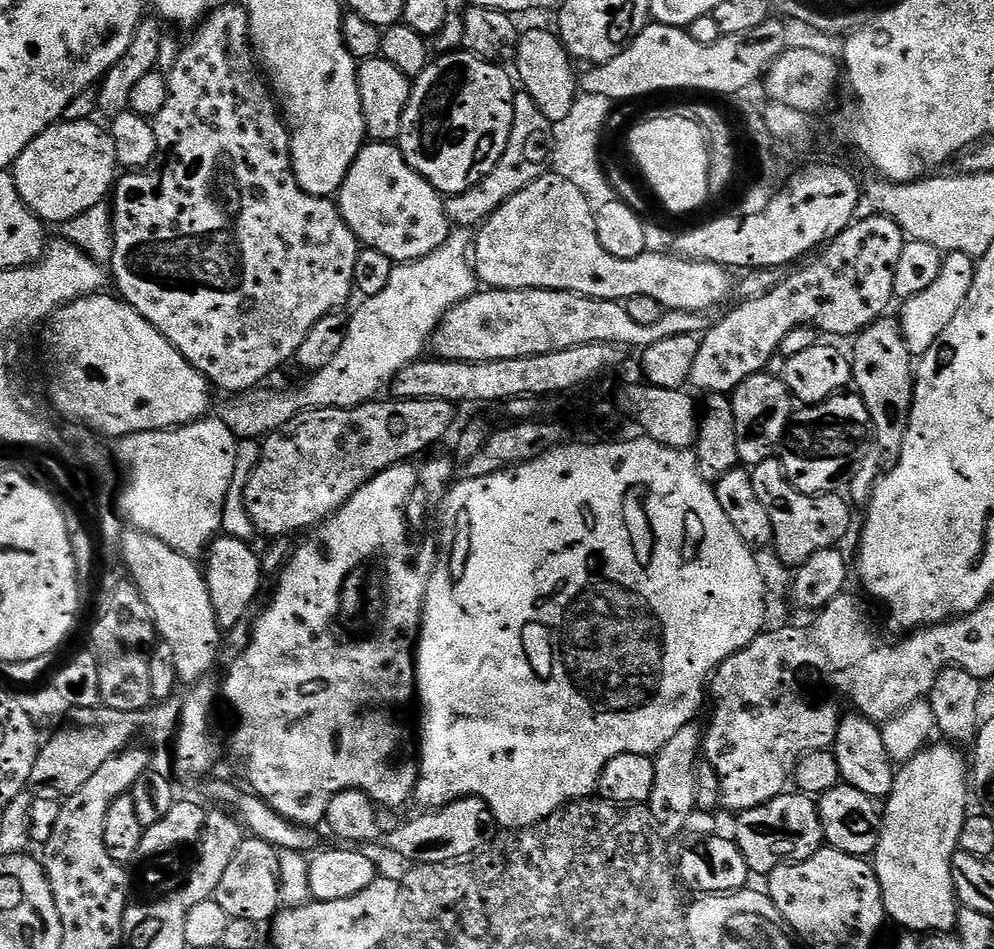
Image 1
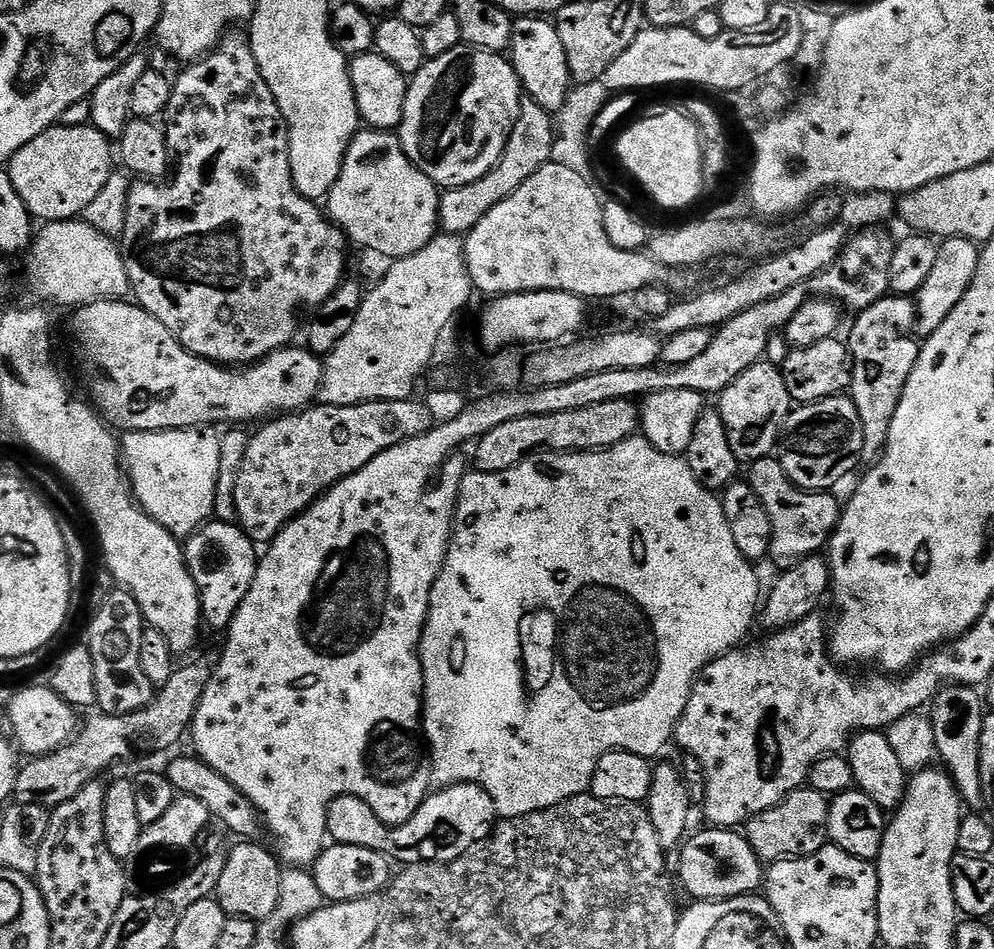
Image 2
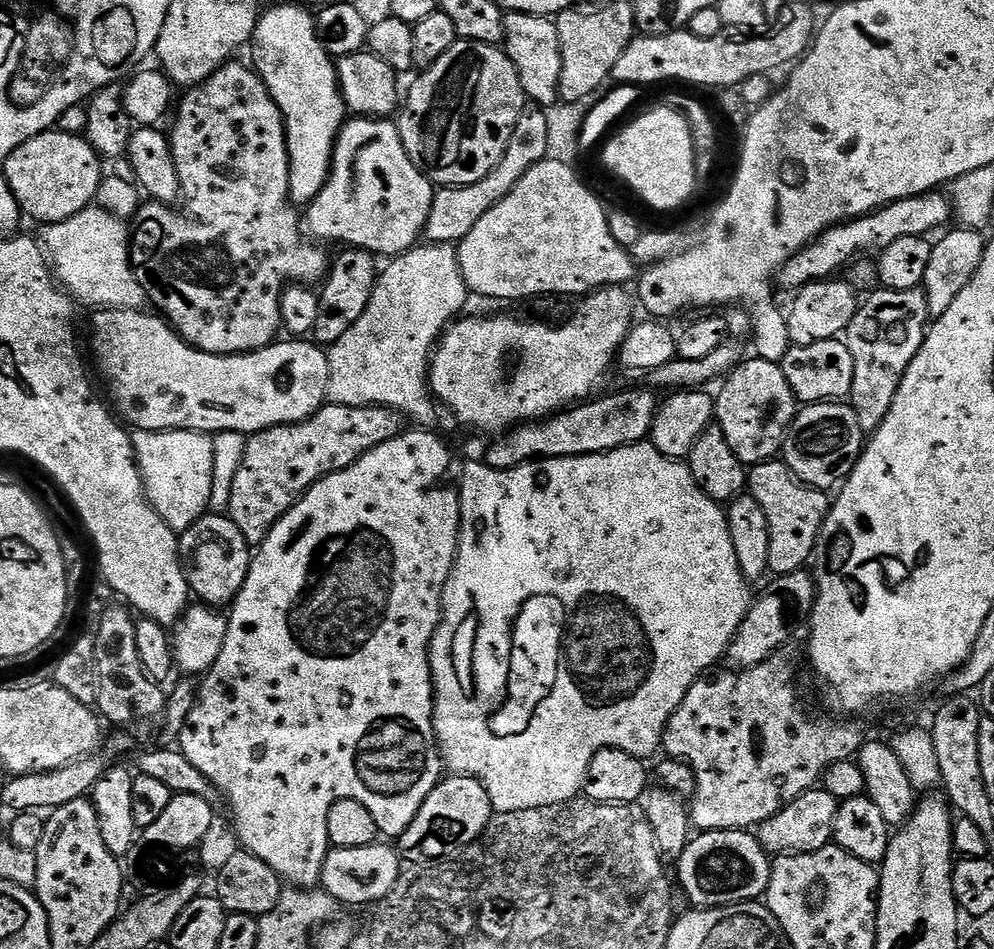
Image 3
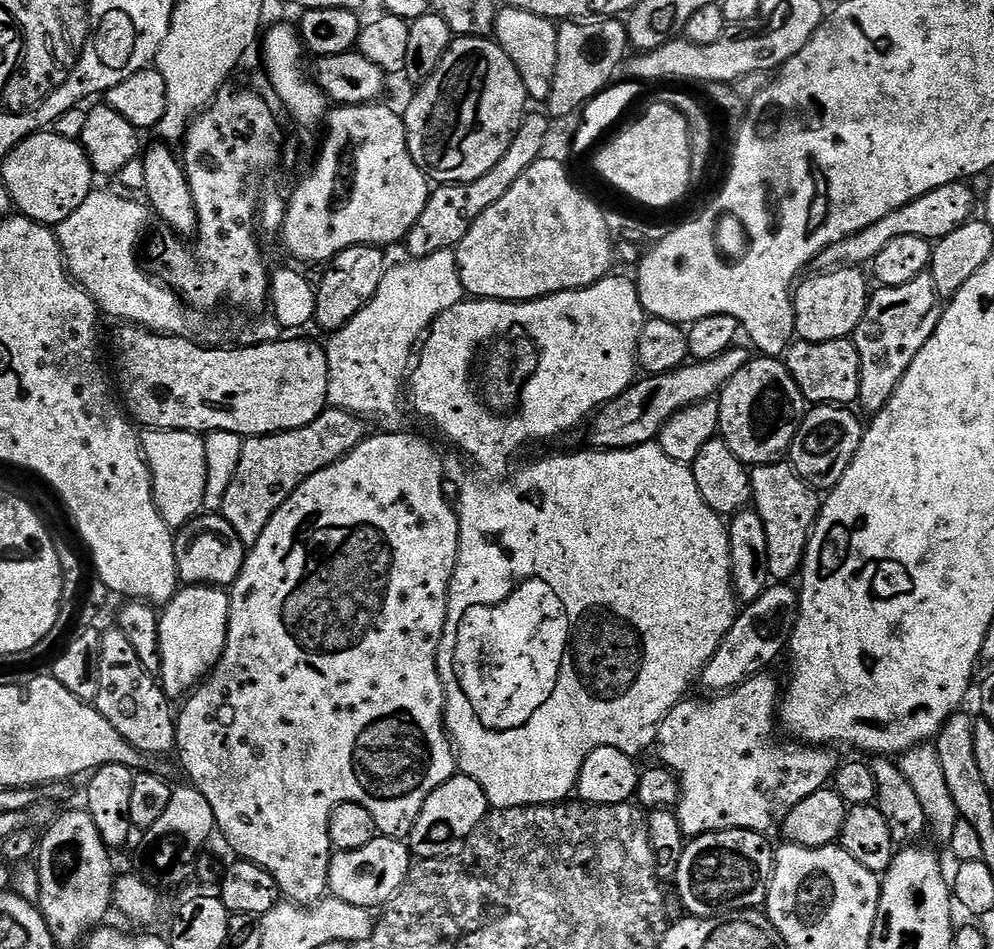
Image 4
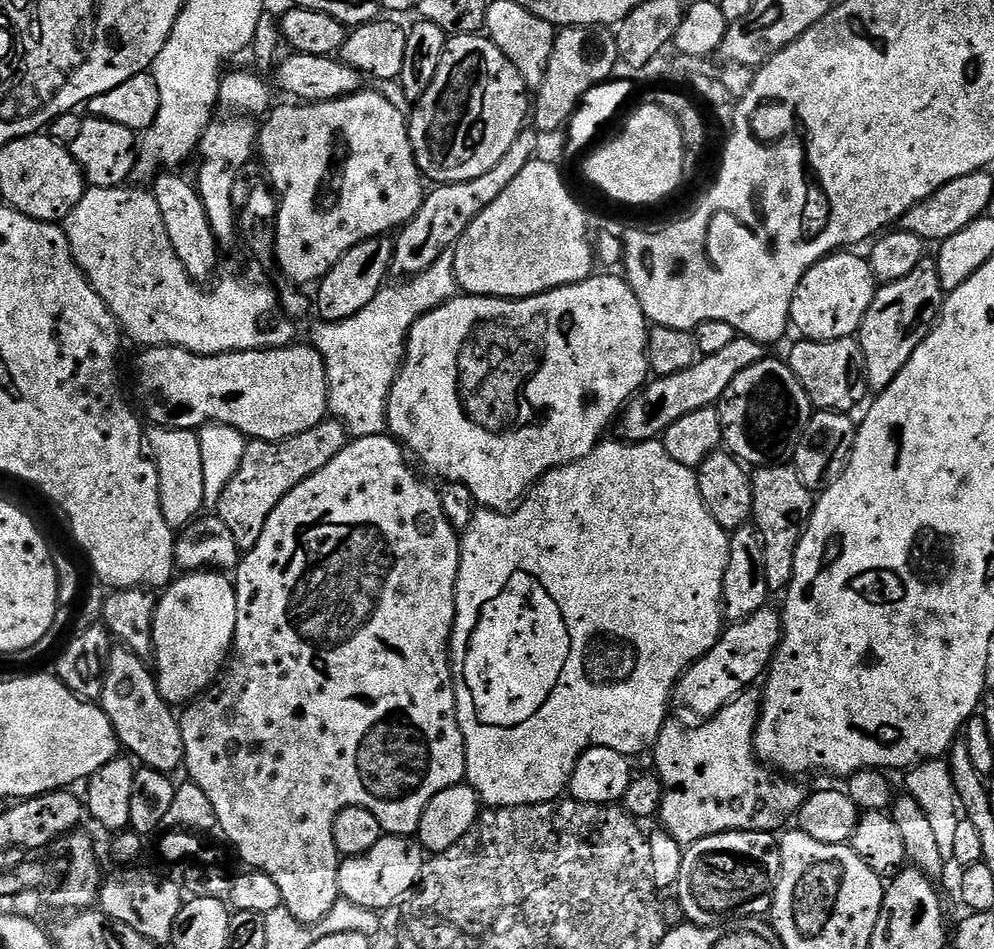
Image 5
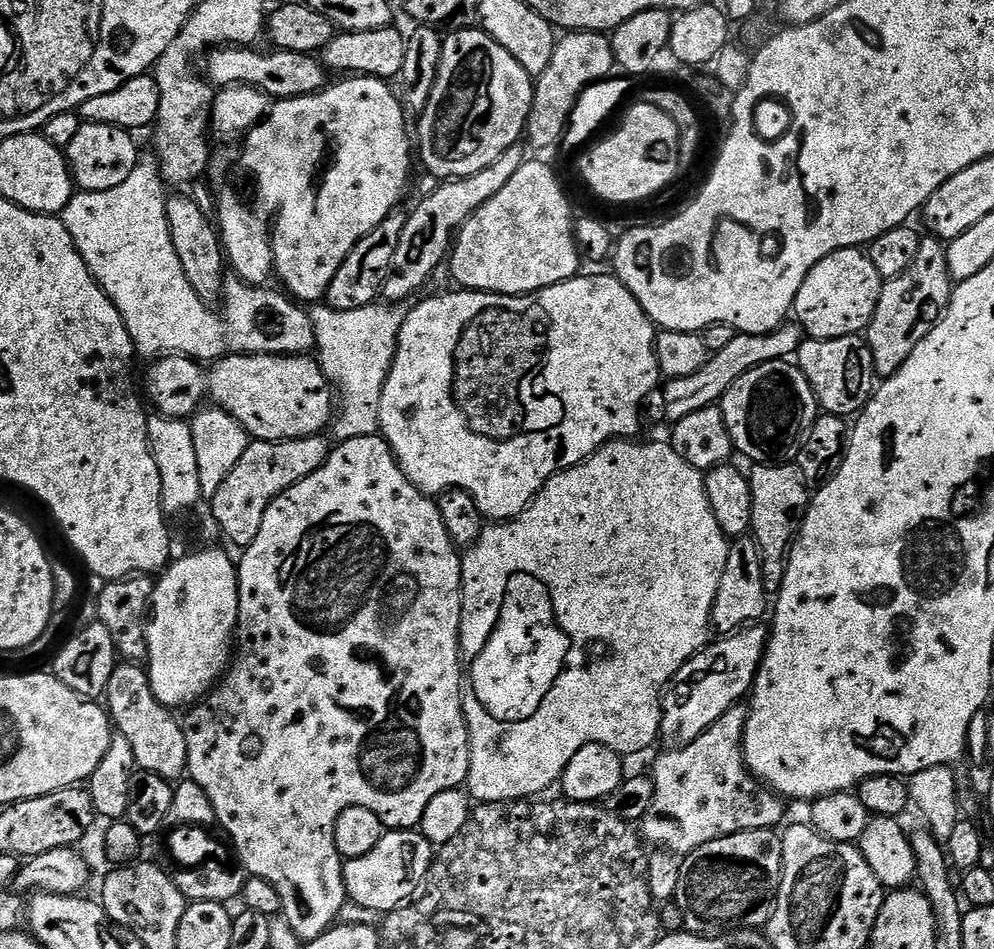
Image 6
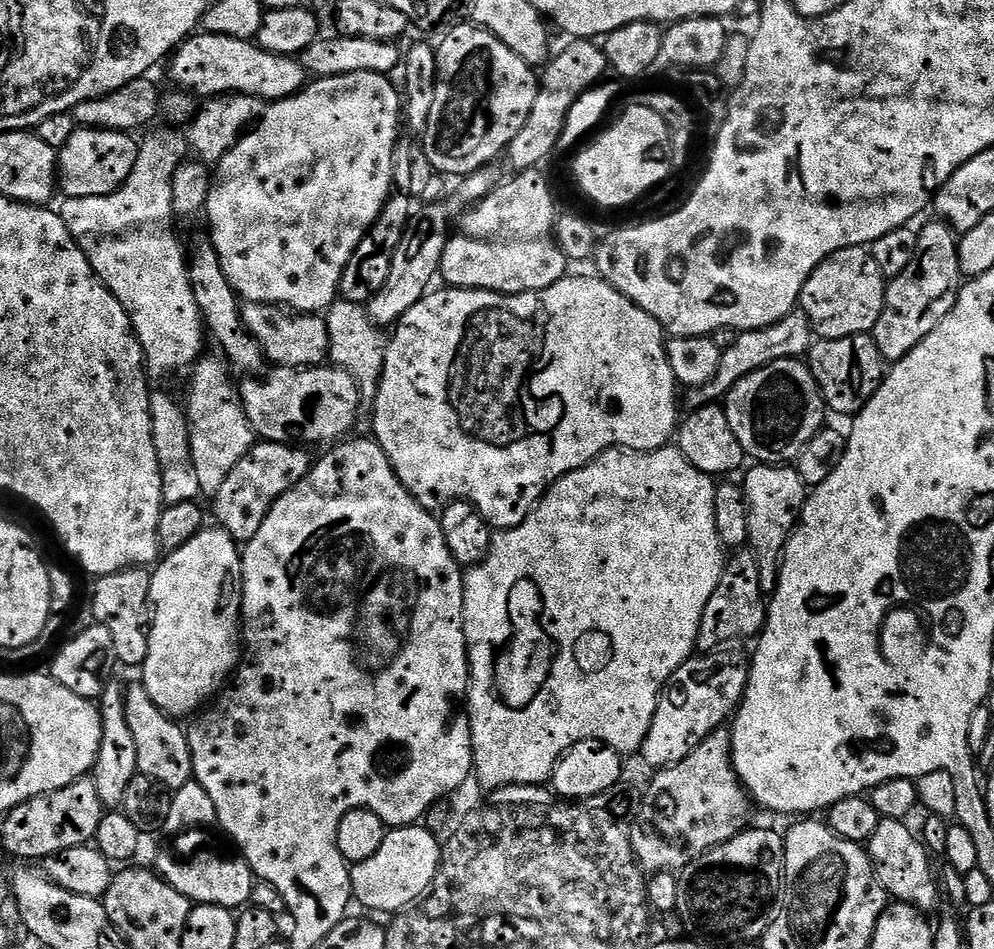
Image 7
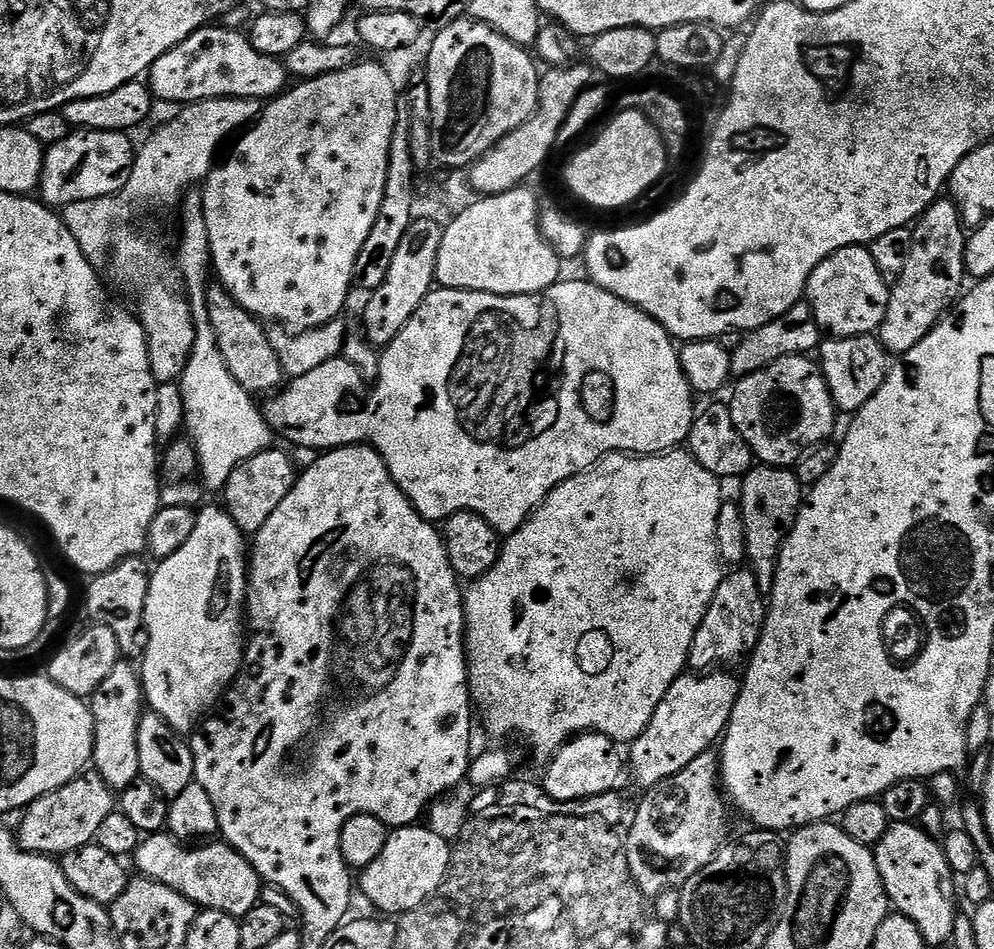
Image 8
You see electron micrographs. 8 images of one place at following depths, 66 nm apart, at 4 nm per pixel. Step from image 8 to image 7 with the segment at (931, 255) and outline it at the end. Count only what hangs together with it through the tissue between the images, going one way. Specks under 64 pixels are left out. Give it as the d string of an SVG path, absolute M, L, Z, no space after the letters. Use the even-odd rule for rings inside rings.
M932 218L923 229L917 231L918 247L914 249L914 259L902 274L891 277L884 290L884 305L878 322L872 327L870 335L878 346L886 362L906 358L930 330L934 330L954 310L956 299L962 287L962 273L958 262L957 233L945 221Z

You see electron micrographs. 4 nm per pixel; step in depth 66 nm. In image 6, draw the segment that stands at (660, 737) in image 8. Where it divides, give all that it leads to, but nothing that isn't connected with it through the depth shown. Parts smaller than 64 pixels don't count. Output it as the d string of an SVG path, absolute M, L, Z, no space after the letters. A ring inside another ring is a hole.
M749 626L725 635L720 641L709 643L707 648L695 656L693 660L687 660L680 669L678 674L674 674L674 678L668 683L662 697L662 711L660 713L660 736L665 740L668 746L683 746L694 742L694 738L698 738L698 734L702 734L710 726L714 726L714 722L718 722L718 718L722 718L722 714L726 714L726 710L737 707L741 703L740 700L749 695L752 690L752 683L756 680L756 675L760 669L760 663L764 657L764 651L768 645L769 629L764 626Z

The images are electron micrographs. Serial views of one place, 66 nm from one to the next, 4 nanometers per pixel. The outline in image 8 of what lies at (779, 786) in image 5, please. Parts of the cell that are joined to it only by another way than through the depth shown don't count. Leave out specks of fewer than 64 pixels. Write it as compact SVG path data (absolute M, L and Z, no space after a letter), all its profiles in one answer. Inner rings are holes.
M712 750L698 754L698 758L690 762L690 766L658 782L643 795L640 805L636 808L636 817L632 820L632 829L629 830L628 836L626 832L626 851L630 874L639 886L641 894L645 898L655 898L671 888L679 889L687 880L694 878L694 874L705 868L729 839L729 809L726 807L726 797L720 782L719 755Z

